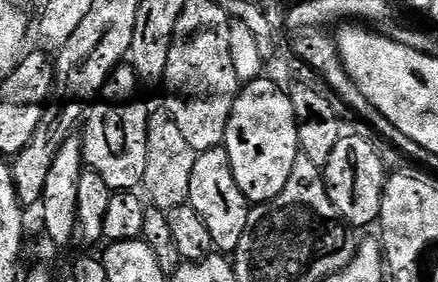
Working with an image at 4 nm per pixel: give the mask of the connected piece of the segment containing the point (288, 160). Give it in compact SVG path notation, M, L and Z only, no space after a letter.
M259 79L241 86L226 128L224 148L236 187L251 206L275 201L288 183L300 155L298 120L290 94L272 79Z

